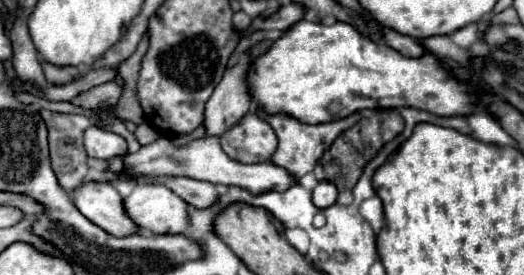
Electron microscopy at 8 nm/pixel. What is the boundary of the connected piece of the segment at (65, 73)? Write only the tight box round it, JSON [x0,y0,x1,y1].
[41,61,79,85]

